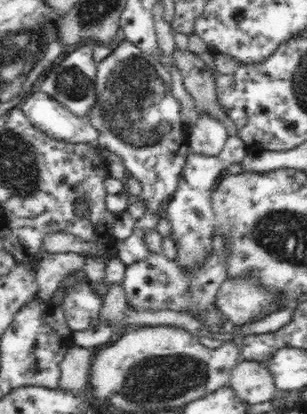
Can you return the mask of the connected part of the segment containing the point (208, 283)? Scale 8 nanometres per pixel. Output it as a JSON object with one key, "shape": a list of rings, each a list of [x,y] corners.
{"shape":[[[219,239],[215,245],[214,252],[209,256],[209,259],[205,262],[198,272],[189,272],[188,269],[182,269],[176,261],[168,260],[162,253],[150,253],[146,258],[142,260],[136,260],[134,264],[128,264],[124,274],[124,290],[129,304],[133,304],[138,309],[150,309],[152,311],[158,310],[191,310],[191,312],[202,312],[210,309],[209,303],[215,300],[217,290],[221,287],[221,284],[228,280],[228,274],[226,273],[226,250],[219,247],[221,241],[227,241],[225,239]]]}

